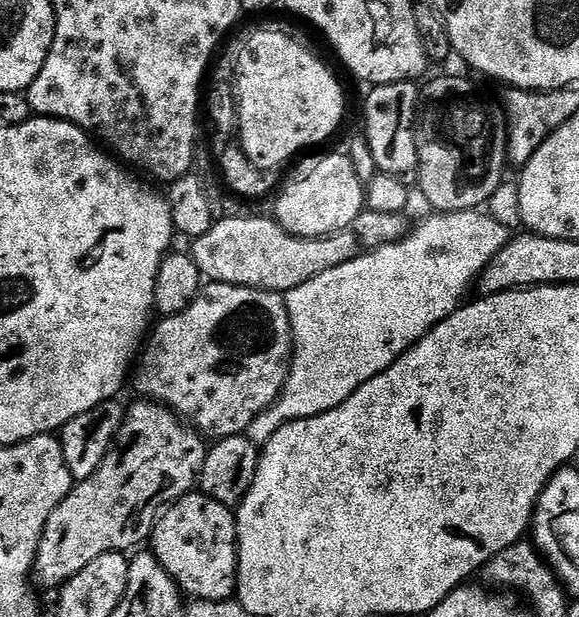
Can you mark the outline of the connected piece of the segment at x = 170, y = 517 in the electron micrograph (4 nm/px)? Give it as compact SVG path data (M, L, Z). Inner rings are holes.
M194 491L174 501L157 518L151 538L151 552L182 594L196 600L230 600L237 592L237 518L230 506L211 499L207 494Z

